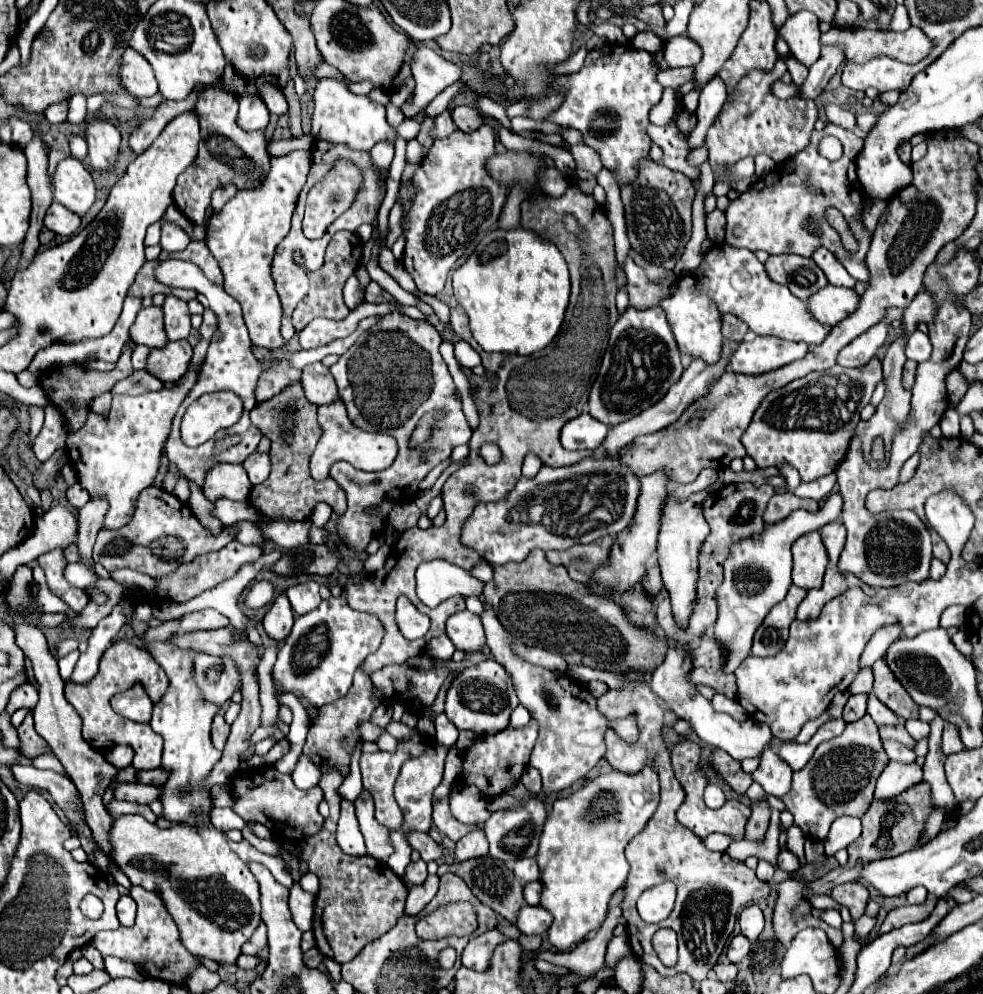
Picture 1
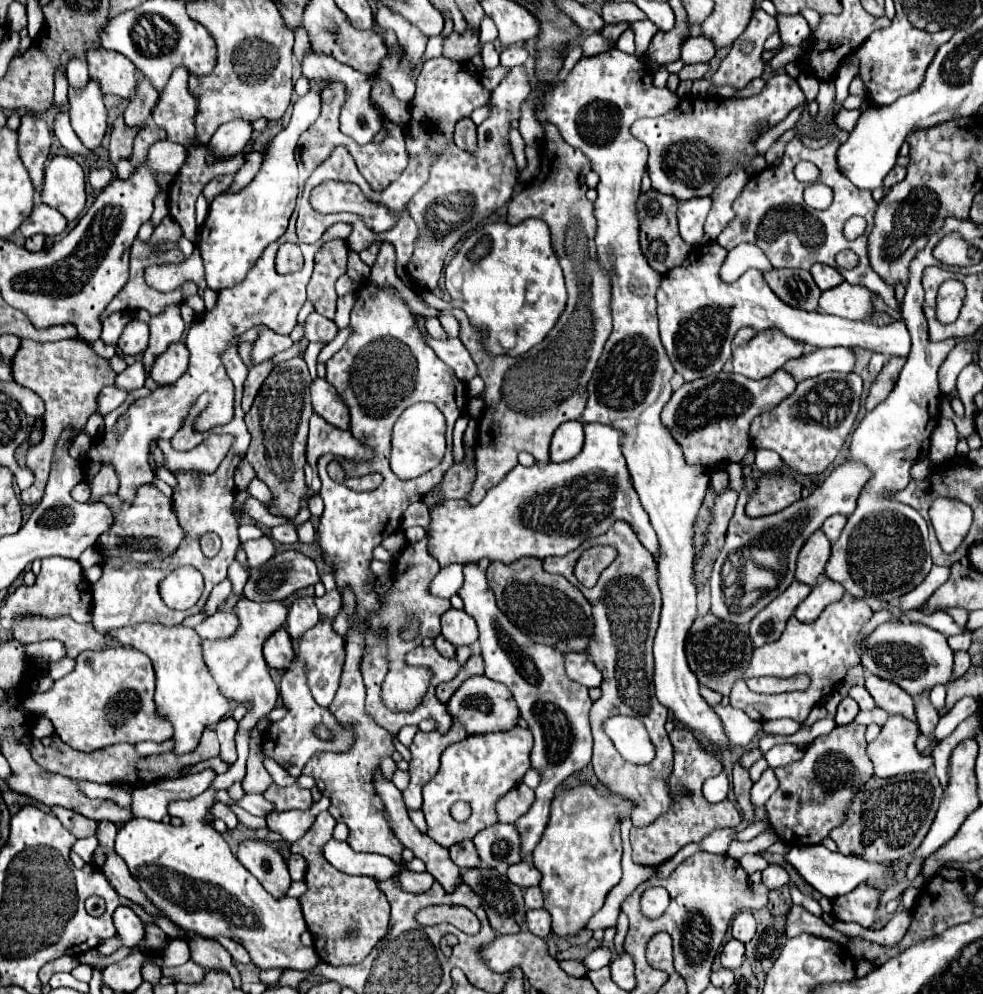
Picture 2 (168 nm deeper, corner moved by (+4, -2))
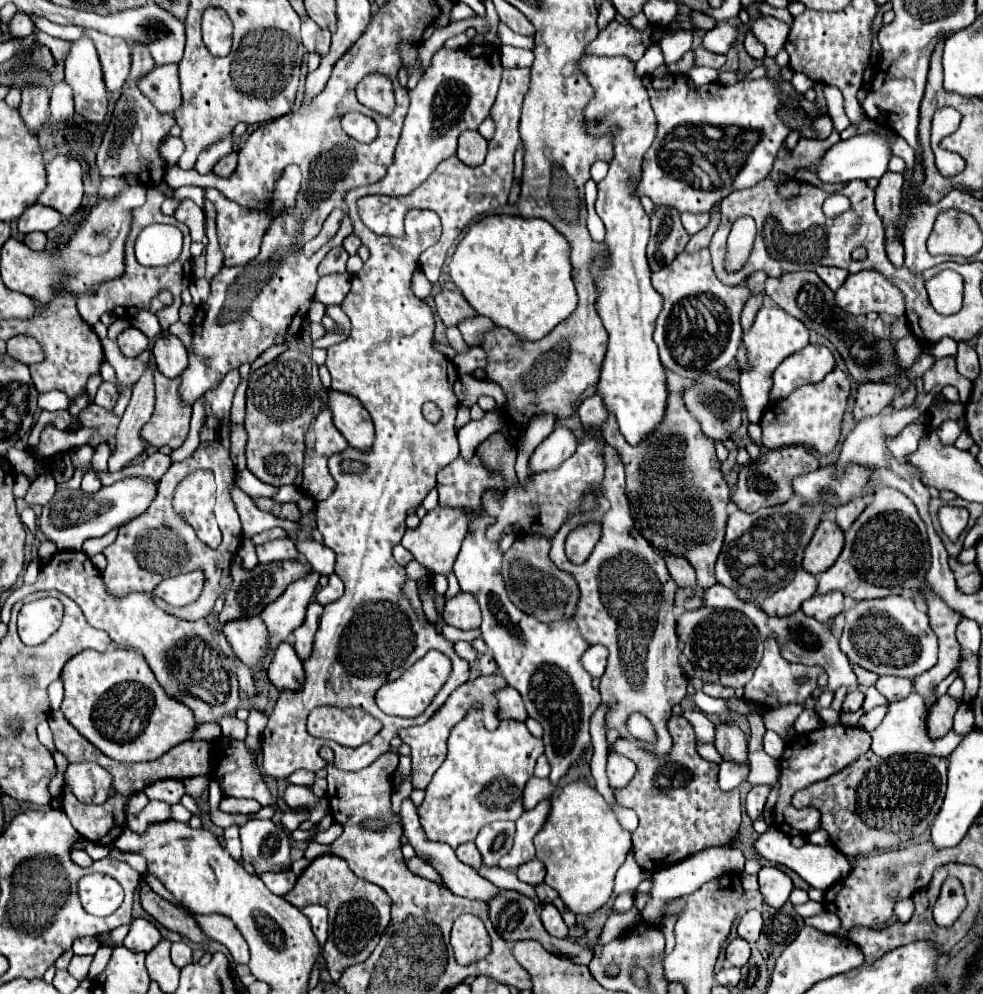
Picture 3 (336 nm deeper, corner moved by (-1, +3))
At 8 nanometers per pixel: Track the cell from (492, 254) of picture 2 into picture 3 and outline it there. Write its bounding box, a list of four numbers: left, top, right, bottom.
[450,214,576,340]

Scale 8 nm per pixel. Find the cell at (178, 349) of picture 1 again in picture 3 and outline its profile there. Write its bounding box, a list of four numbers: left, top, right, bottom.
[152,334,188,378]

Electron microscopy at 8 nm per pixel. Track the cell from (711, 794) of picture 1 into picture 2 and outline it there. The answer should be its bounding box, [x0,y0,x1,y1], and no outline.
[703,773,729,803]

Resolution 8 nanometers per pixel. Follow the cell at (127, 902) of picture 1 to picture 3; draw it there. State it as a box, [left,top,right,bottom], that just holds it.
[124,918,162,954]

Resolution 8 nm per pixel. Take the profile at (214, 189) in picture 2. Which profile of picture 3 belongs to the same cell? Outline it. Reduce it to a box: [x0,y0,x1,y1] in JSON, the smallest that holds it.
[214,152,238,178]

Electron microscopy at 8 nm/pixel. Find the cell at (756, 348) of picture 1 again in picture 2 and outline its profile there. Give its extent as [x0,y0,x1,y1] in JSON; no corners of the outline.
[733,331,803,379]

